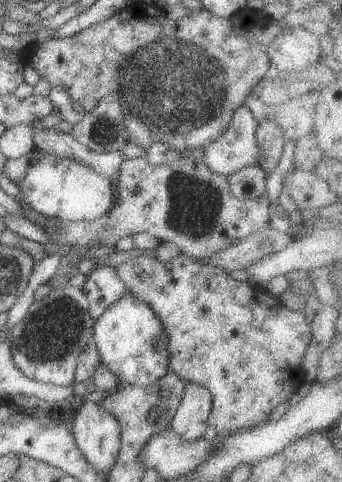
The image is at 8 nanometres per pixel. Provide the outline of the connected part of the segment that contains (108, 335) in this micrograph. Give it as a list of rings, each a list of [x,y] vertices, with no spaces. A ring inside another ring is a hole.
[[[126,293],[120,301],[112,303],[95,321],[92,341],[104,363],[116,377],[119,387],[138,385],[148,387],[168,372],[168,335],[158,315],[144,301]]]

